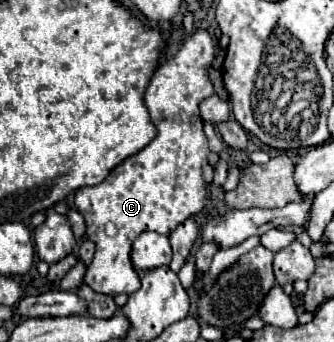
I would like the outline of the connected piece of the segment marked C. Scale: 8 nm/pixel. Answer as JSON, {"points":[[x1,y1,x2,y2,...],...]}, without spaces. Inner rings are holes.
{"points":[[197,30,171,60,163,60,143,98,157,136,141,152,115,166,101,184,75,192,75,206,87,222,85,234,97,246,93,262,85,272,85,284,91,290,111,296,139,290,141,282,129,258,133,240,145,230,169,236,181,222,203,210,205,182,201,178,201,166,207,162,209,148,197,106,213,94,213,84,207,78,207,68,215,58,213,54,211,34]]}

